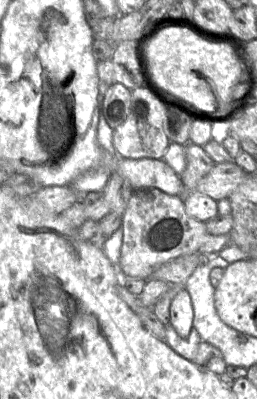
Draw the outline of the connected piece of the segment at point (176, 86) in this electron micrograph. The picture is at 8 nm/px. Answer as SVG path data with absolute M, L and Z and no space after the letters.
M166 27L155 33L142 45L142 59L151 83L171 96L209 111L229 98L241 73L229 44L209 42L184 27Z

